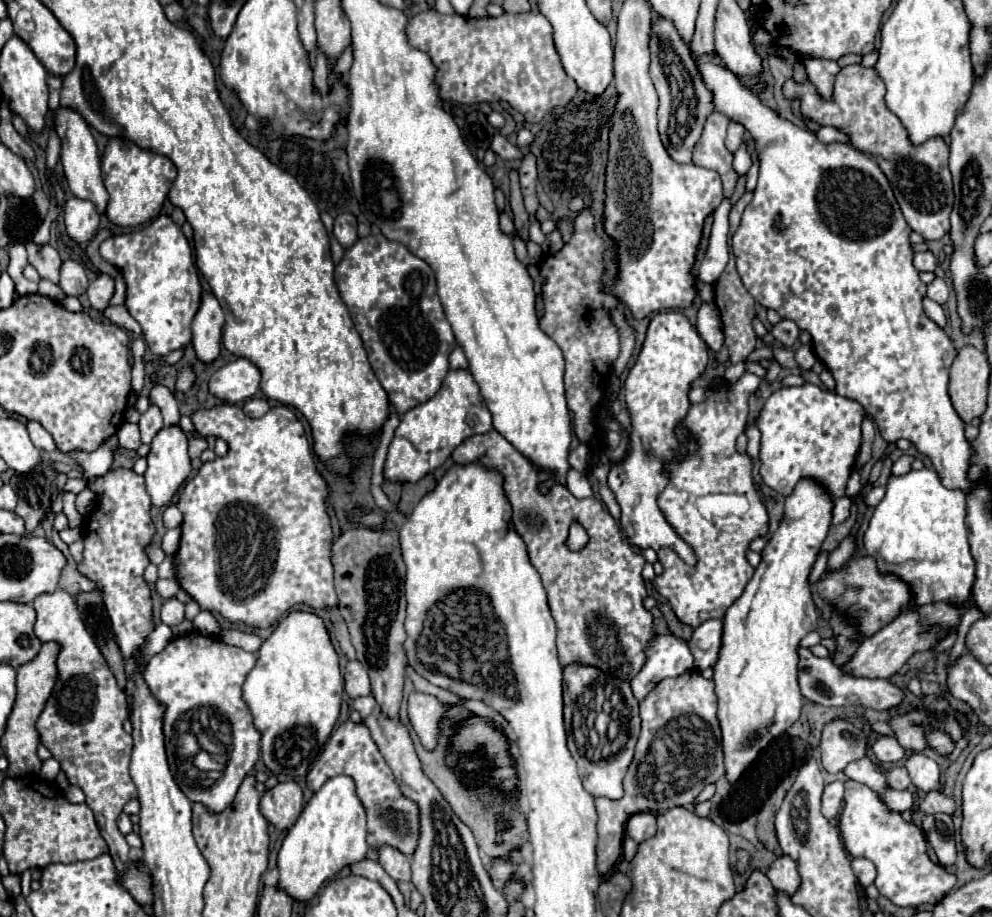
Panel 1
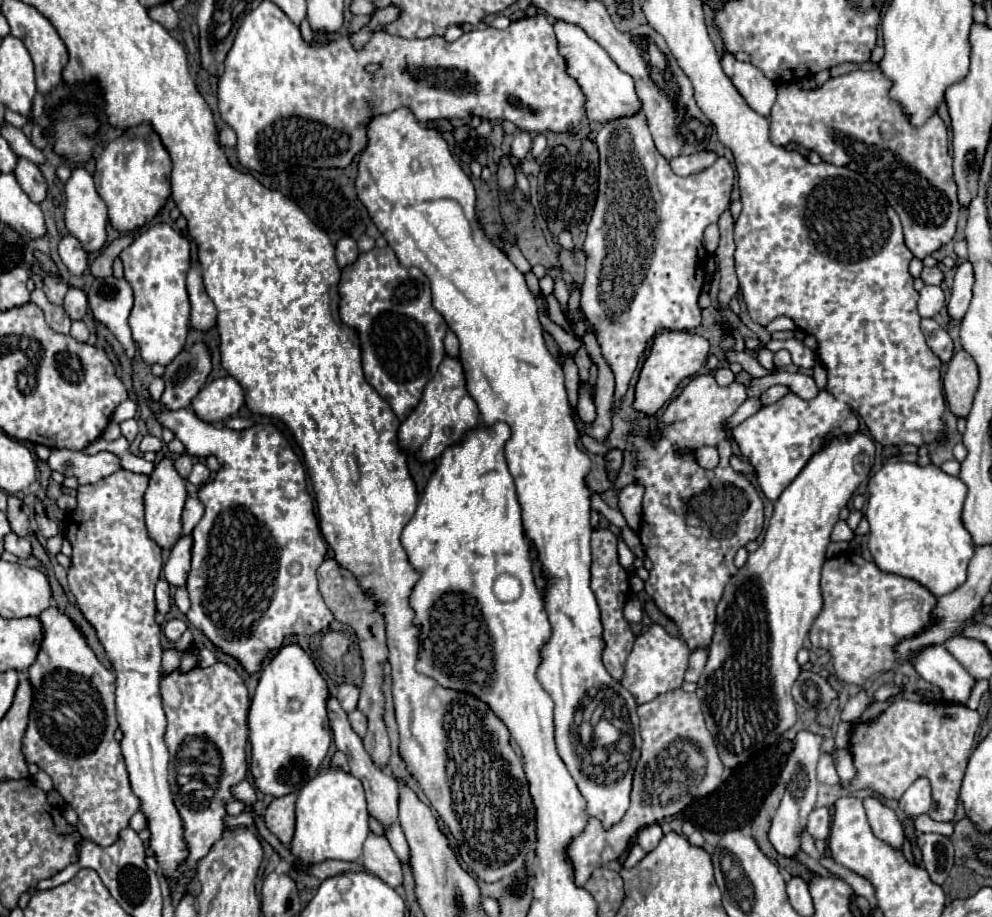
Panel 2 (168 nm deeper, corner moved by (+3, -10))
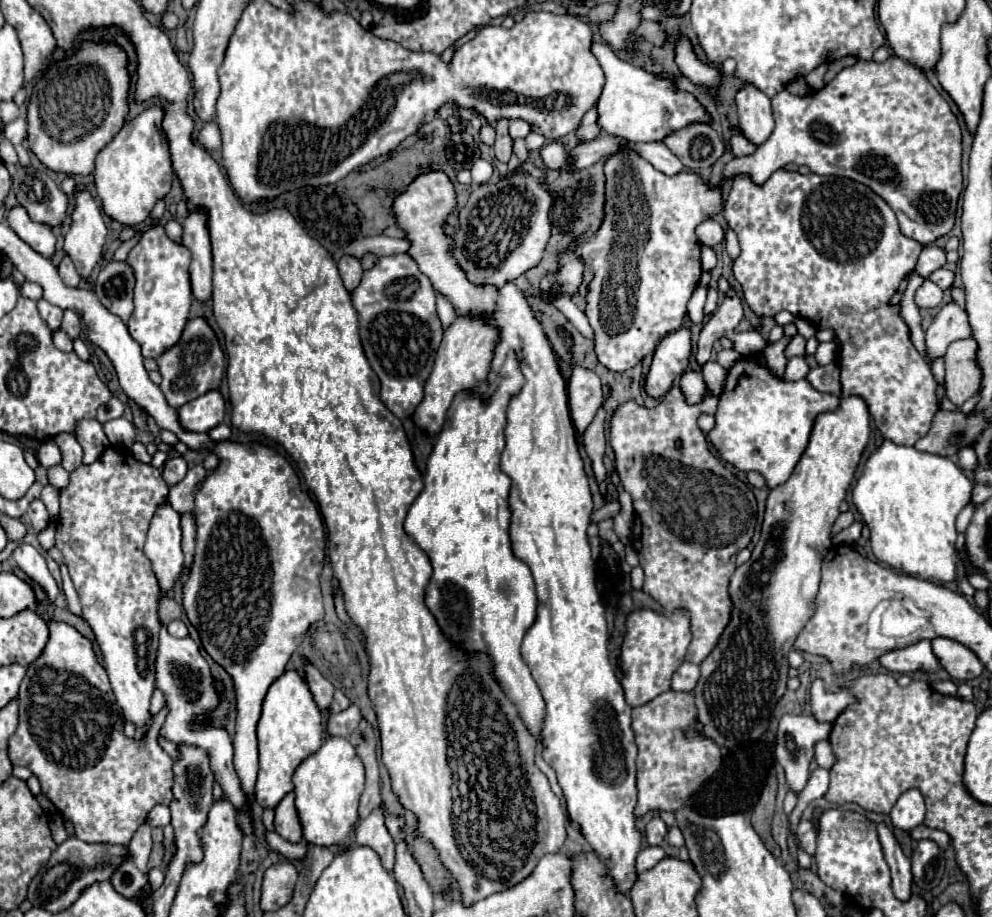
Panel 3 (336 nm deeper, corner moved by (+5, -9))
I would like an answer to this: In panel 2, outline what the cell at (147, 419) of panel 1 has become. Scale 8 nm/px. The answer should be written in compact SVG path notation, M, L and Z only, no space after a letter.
M195 342L189 350L179 352L175 360L165 368L165 392L161 396L161 402L171 410L187 408L209 374L211 352L203 342Z

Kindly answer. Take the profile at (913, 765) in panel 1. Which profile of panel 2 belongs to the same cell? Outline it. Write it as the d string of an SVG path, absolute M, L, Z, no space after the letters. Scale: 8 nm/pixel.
M925 778L915 780L907 792L899 798L899 808L909 816L917 818L921 814L927 814L931 808L931 786Z

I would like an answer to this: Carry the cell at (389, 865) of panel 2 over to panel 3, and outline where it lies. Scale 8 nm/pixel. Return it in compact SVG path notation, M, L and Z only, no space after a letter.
M375 809L369 817L365 817L359 823L359 827L355 831L355 841L357 841L357 845L371 847L379 855L379 859L381 859L381 863L387 871L393 869L393 865L395 865L395 845L393 845L391 835L387 833L387 829L383 825L381 809Z

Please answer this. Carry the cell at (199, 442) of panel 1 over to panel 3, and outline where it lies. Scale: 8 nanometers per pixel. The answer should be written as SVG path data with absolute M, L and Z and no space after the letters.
M175 455L171 459L165 461L165 467L163 467L163 479L167 481L167 485L175 485L179 483L187 473L187 463L181 455Z

